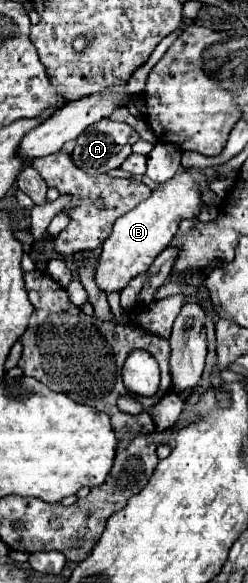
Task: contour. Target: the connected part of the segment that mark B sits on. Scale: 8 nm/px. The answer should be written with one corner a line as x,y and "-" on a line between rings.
180,169
170,181
162,183
160,189
152,191
150,199
142,201
138,207
116,219
112,235
102,245
102,255
96,267
94,281
104,293
120,293
130,279
140,273
146,273
158,253
162,253
172,237
178,231
178,223
182,219
194,219
200,213
202,197
192,181
188,169

